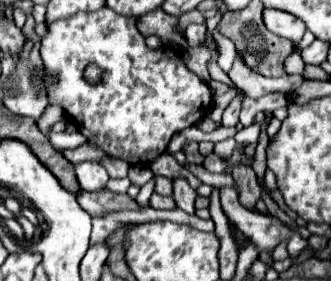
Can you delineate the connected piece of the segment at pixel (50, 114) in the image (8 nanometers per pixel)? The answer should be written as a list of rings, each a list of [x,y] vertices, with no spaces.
[[[48,106],[44,112],[42,112],[42,116],[40,116],[40,120],[38,120],[38,126],[40,126],[40,130],[44,132],[44,134],[48,134],[48,128],[52,126],[52,124],[56,124],[58,120],[62,120],[64,118],[64,110],[60,110],[60,106]]]

